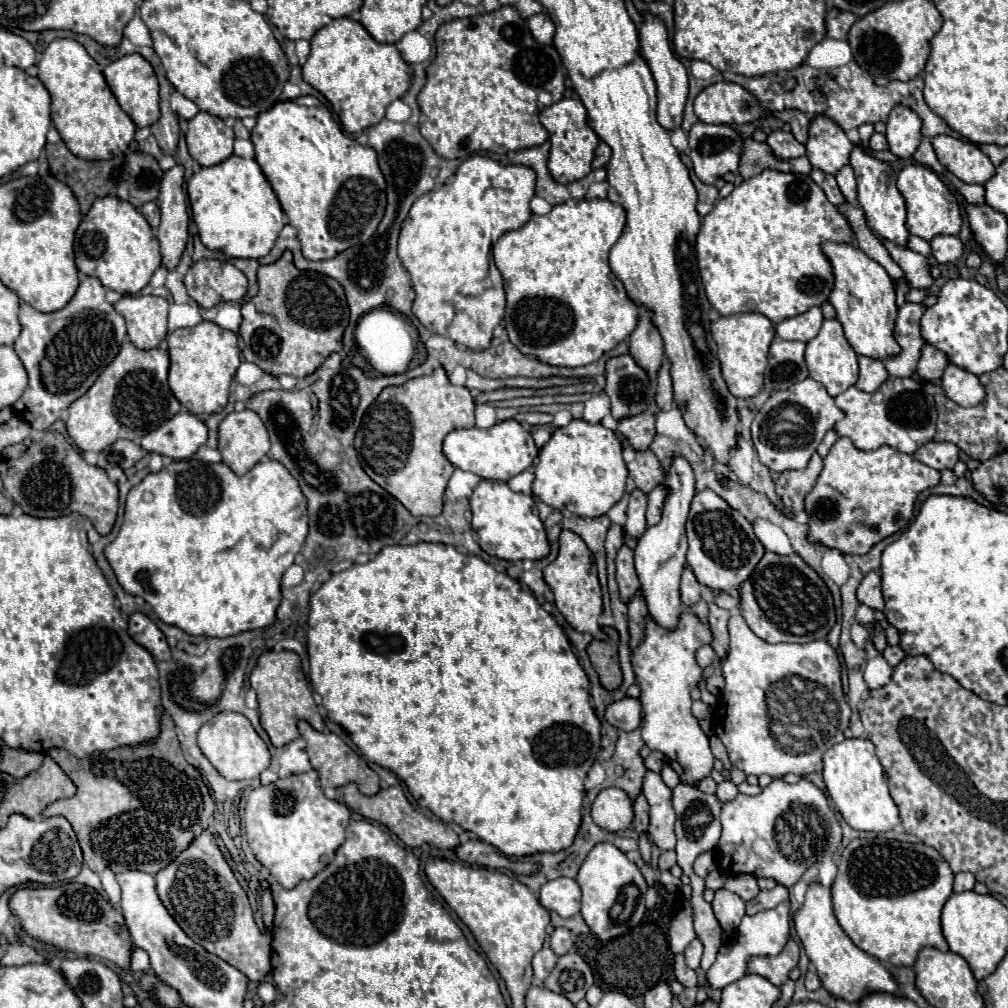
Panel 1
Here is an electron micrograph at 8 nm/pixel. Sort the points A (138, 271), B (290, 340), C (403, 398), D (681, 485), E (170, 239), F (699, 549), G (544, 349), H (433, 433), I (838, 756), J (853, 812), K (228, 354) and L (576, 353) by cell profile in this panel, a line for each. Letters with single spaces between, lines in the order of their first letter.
A
B
C H
D
E
F
G L
I J
K

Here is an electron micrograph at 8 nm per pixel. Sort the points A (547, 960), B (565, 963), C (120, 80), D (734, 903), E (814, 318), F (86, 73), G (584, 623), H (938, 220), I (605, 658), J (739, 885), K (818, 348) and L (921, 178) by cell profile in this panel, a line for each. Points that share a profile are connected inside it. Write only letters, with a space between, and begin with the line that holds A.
A
B
C
D
E
F
G
H L
I
J
K

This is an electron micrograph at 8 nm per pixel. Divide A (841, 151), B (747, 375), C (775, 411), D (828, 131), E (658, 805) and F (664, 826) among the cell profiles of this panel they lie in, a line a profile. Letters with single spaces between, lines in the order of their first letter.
A D
B
C
E F

